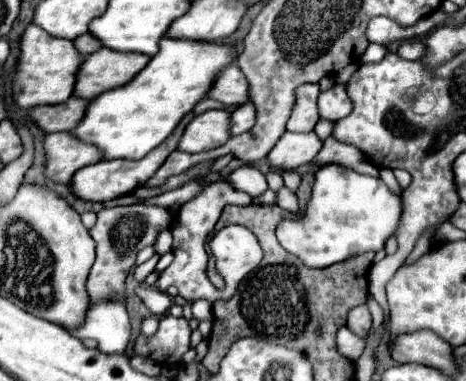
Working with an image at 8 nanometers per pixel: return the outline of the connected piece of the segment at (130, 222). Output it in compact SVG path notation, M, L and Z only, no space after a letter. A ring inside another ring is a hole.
M131 204L131 206L117 206L117 208L103 208L97 212L97 222L89 230L91 238L97 244L97 258L87 278L87 294L89 294L89 308L101 304L105 300L119 300L125 302L125 280L135 266L135 256L145 246L153 244L157 234L171 224L171 214L167 208L159 206L145 206L145 204Z

